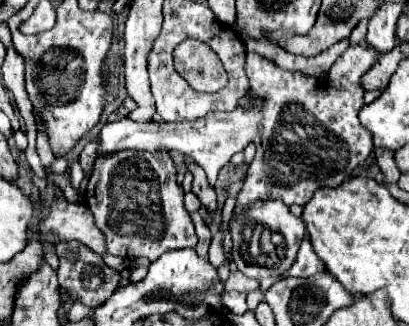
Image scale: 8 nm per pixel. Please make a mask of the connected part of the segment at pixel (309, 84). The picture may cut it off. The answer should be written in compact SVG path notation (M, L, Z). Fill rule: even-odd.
M360 40L356 46L348 47L340 57L332 64L330 72L324 76L306 76L302 72L290 72L278 68L274 62L264 60L258 54L248 54L244 70L248 74L248 80L252 84L252 98L260 98L260 106L248 106L248 108L236 108L232 112L210 112L208 116L186 122L186 124L136 124L132 120L118 120L118 122L108 122L100 130L100 150L98 154L112 154L120 152L124 148L128 150L152 150L152 148L168 148L168 150L178 150L186 156L190 156L196 164L200 164L206 172L208 184L214 188L218 172L222 164L230 160L232 154L242 152L246 144L254 142L256 144L256 158L248 168L244 186L238 194L238 206L234 214L242 214L246 210L246 204L256 202L256 200L266 200L266 198L282 198L286 200L286 206L298 204L304 206L312 200L314 192L318 188L336 188L348 176L356 166L360 166L372 152L372 134L360 124L358 112L364 106L364 88L360 84L360 78L376 64L378 52L366 42Z

